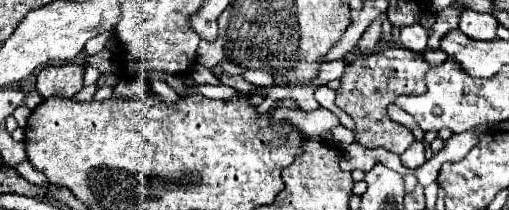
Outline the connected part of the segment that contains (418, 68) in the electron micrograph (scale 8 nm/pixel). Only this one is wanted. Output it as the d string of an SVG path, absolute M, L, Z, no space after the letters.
M388 45L384 51L372 53L368 57L356 57L346 65L346 71L342 75L342 85L336 91L336 105L354 119L356 131L358 131L356 141L360 145L384 147L398 155L410 147L410 143L414 141L414 135L400 123L392 121L386 113L386 107L394 103L394 99L400 95L424 93L426 71L428 71L428 65L422 53L410 51L400 45Z

